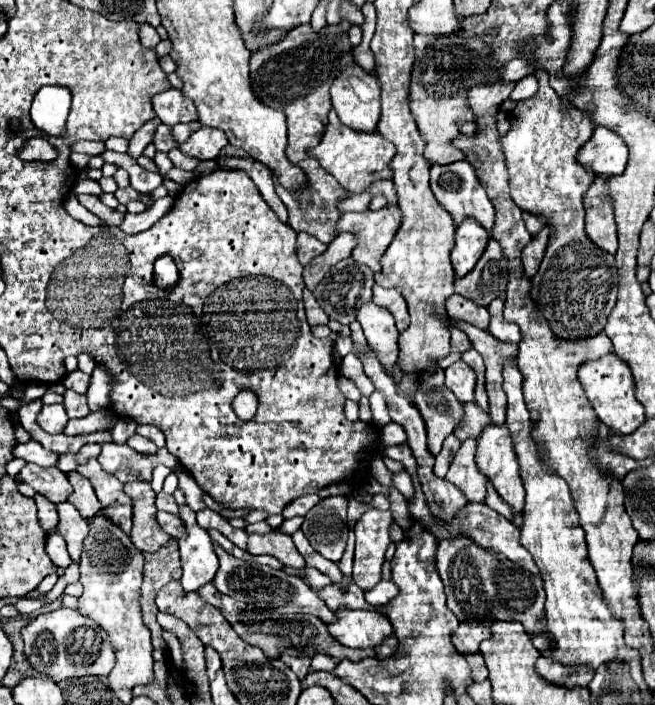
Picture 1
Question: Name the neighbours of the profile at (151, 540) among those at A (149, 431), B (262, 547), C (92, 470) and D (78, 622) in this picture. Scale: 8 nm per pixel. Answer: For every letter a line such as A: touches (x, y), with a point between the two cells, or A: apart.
A: apart
B: apart
C: touches (126, 494)
D: apart

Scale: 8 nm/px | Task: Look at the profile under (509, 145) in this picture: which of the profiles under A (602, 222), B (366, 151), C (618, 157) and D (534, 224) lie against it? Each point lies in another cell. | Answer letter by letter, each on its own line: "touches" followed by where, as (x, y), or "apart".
A: touches (584, 222)
B: apart
C: touches (577, 153)
D: touches (538, 215)

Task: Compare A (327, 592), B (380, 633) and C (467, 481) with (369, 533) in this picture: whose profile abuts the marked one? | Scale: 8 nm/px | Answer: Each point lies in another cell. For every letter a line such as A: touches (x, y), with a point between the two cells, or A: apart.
A: touches (357, 584)
B: apart
C: apart

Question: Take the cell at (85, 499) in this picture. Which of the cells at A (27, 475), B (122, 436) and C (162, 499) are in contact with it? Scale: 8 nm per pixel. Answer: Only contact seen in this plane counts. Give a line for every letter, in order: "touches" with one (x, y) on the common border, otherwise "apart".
A: touches (71, 486)
B: apart
C: apart

